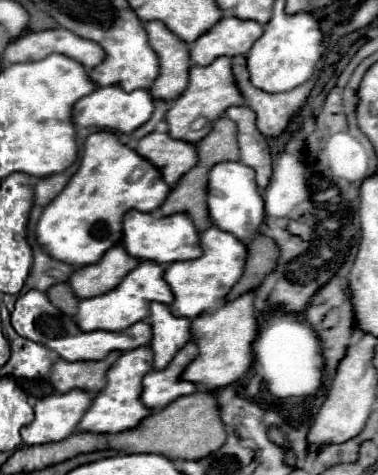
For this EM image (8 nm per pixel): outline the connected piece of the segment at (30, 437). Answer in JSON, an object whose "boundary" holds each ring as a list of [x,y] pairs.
{"boundary":[[[68,391],[44,397],[34,407],[34,421],[22,427],[22,439],[26,445],[42,445],[62,441],[72,435],[90,407],[92,395],[88,391]]]}

